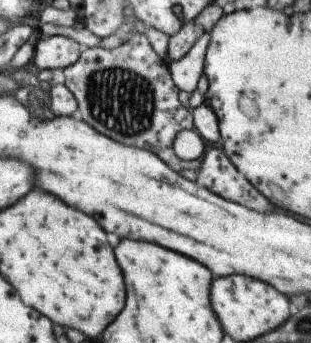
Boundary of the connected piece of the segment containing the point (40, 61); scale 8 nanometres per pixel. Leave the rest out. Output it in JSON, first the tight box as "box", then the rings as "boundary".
{"box":[31,36,82,69],"boundary":[[[65,36],[42,37],[33,47],[31,60],[38,69],[64,69],[78,59],[82,48]]]}

